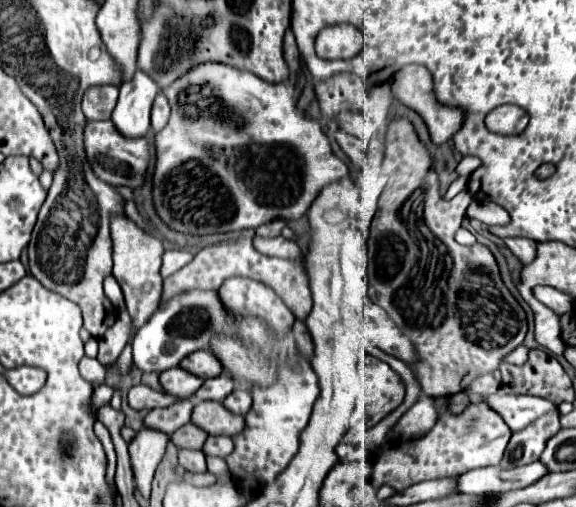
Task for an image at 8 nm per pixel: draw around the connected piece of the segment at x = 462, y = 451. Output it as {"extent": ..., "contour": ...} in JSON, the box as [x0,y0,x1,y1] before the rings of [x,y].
{"extent":[371,402,512,490],"contour":[[[484,402],[470,404],[458,416],[444,412],[434,424],[434,428],[422,438],[382,450],[373,463],[371,483],[376,488],[387,484],[394,490],[406,490],[408,486],[424,480],[454,478],[472,468],[496,466],[504,456],[510,436],[512,432],[502,420],[502,416],[498,416],[498,412],[488,408],[488,404]]]}

